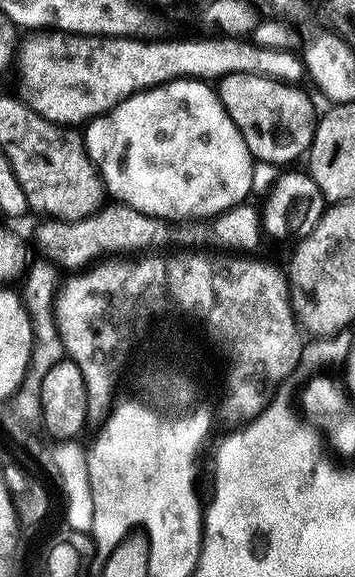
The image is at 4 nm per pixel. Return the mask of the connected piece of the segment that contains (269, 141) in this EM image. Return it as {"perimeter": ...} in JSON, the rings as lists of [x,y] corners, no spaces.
{"perimeter":[[[234,73],[218,78],[217,92],[229,119],[237,123],[251,156],[256,162],[283,165],[308,152],[313,143],[317,112],[311,97],[298,84],[272,77]]]}

